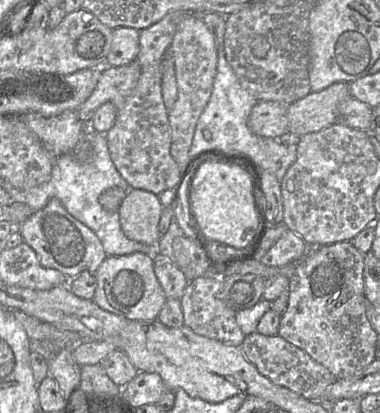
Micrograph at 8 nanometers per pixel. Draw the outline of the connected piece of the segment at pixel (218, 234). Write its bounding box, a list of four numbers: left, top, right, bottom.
[190,161,257,250]

